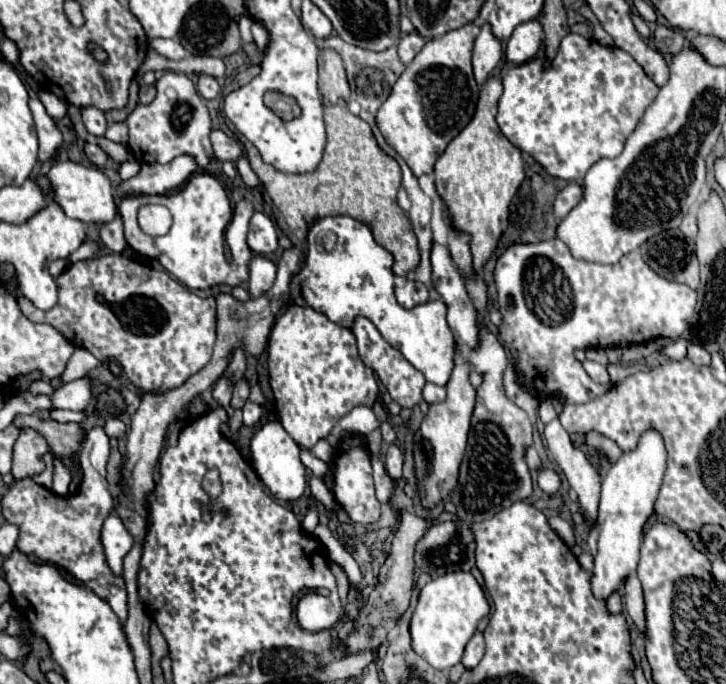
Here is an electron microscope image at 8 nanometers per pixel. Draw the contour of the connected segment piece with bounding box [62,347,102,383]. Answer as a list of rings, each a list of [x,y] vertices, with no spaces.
[[[76,347],[76,351],[74,351],[74,355],[72,355],[72,359],[70,359],[70,363],[68,363],[68,367],[66,367],[64,375],[62,375],[62,383],[82,379],[88,371],[96,369],[96,365],[100,367],[102,361],[98,361],[88,349]]]

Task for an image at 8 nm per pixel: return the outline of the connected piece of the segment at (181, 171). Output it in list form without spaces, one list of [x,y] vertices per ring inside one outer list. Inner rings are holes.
[[[180,155],[174,161],[160,165],[142,165],[140,173],[128,181],[122,181],[114,189],[114,201],[116,205],[122,203],[126,197],[138,197],[138,195],[154,195],[154,193],[166,193],[170,189],[180,187],[194,171],[196,163],[188,155]]]

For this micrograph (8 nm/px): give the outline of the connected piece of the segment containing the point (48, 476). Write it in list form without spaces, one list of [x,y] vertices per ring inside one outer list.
[[[46,457],[46,469],[42,473],[34,475],[32,481],[46,487],[46,489],[52,489],[52,459],[50,457]]]

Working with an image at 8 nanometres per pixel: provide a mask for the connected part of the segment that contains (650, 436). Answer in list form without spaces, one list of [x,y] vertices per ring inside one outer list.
[[[648,429],[640,435],[636,449],[624,451],[602,479],[598,521],[586,539],[586,545],[594,557],[592,593],[602,601],[606,601],[620,587],[628,573],[636,571],[642,533],[654,513],[654,503],[666,471],[666,457],[662,435],[656,429]]]

